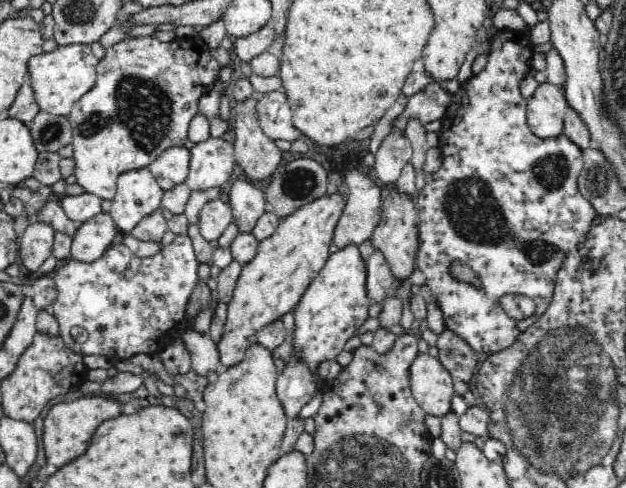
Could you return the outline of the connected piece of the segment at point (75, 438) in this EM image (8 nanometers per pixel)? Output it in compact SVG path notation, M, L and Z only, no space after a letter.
M78 394L75 400L70 402L60 402L48 409L43 422L42 443L44 453L48 463L62 467L66 463L70 463L70 459L76 459L80 455L84 455L86 445L92 439L94 429L112 417L118 417L122 413L122 403L110 400L109 397L103 395L83 395Z

